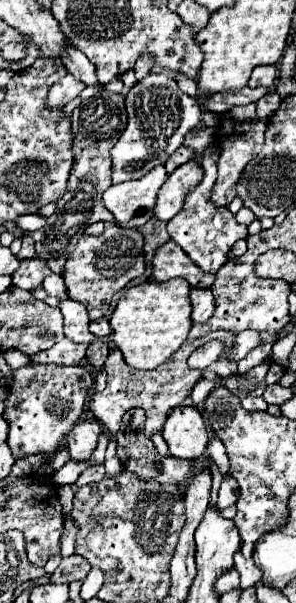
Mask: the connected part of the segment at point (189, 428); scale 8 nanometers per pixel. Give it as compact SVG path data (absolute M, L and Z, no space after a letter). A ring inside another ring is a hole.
M178 406L166 418L162 436L174 458L196 460L208 446L208 428L196 406Z

